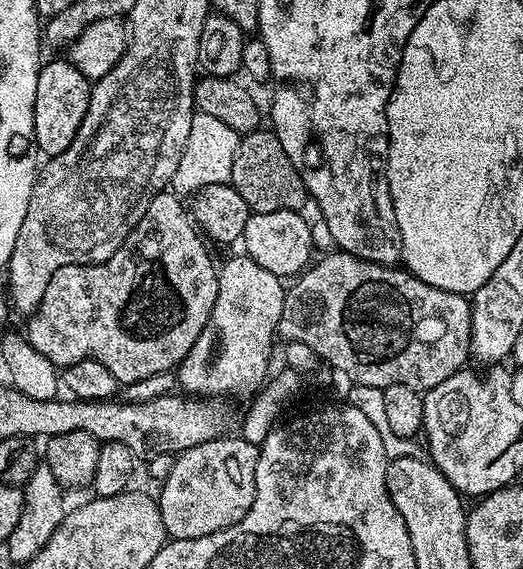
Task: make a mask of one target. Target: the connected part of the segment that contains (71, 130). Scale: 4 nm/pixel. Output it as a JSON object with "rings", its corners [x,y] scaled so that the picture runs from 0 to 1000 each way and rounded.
{"rings":[[[128,104],[86,105],[73,132],[73,160],[65,160],[65,244],[69,260],[86,278],[111,272],[141,251],[157,209],[164,209],[164,188],[172,188],[178,144],[149,125]]]}

